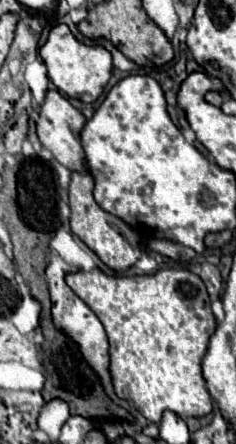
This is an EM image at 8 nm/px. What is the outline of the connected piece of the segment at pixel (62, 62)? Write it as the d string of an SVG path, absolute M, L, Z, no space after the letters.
M58 24L50 30L46 44L40 48L40 56L48 68L48 76L52 84L64 92L68 98L76 98L80 102L96 102L104 92L110 76L112 76L112 56L102 46L86 46L78 42L66 24Z

